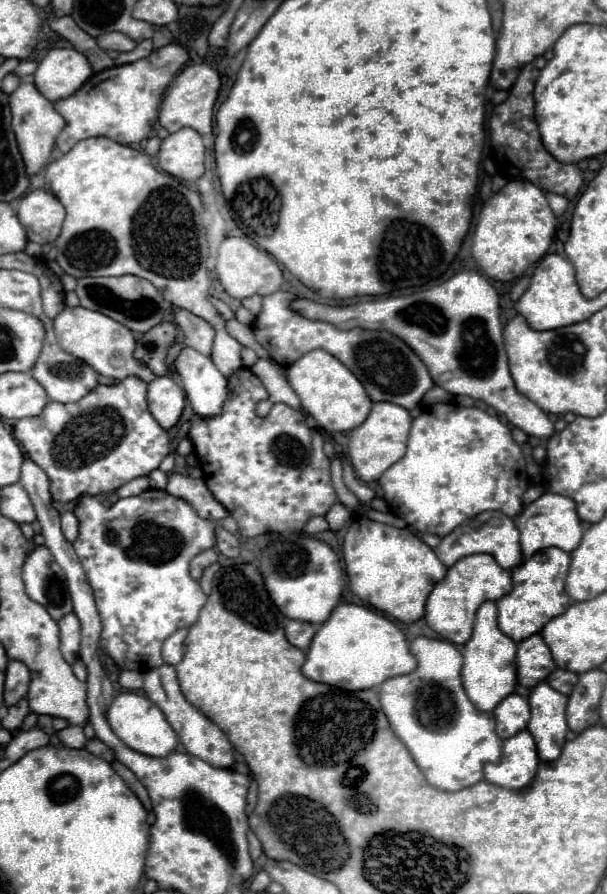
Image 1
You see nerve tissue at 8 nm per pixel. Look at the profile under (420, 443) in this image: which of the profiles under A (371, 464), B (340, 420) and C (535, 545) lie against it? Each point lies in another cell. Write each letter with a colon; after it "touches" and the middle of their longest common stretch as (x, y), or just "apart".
A: touches (406, 448)
B: apart
C: touches (520, 512)

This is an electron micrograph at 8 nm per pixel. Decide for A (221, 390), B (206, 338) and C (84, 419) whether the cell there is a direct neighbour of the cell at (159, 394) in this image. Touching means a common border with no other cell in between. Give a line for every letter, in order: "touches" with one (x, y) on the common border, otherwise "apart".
A: touches (182, 389)
B: apart
C: touches (150, 409)

